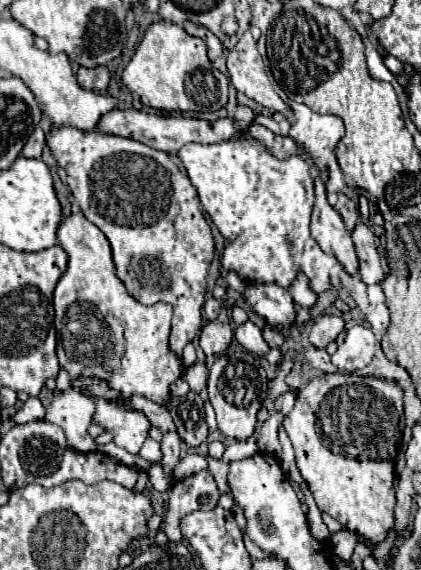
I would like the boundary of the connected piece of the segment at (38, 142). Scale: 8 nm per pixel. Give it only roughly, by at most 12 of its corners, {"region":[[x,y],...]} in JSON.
{"region":[[34,129],[22,149],[24,157],[38,157],[46,145],[44,131]]}

